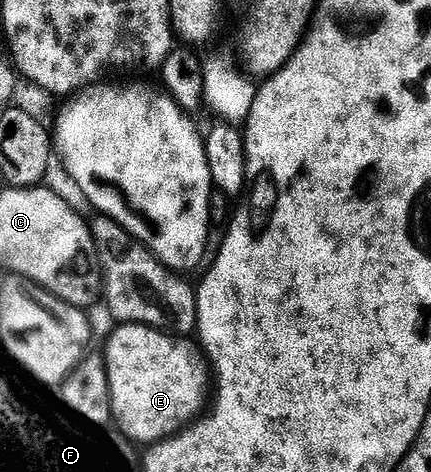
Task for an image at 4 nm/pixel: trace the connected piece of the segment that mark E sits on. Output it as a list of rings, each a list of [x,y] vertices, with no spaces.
[[[125,323],[114,329],[116,331],[112,335],[106,336],[105,356],[112,413],[123,435],[128,440],[136,439],[139,443],[154,445],[184,430],[204,410],[203,402],[209,399],[209,363],[202,350],[194,342],[191,344],[190,338],[176,337],[155,327],[142,327],[140,323]]]

